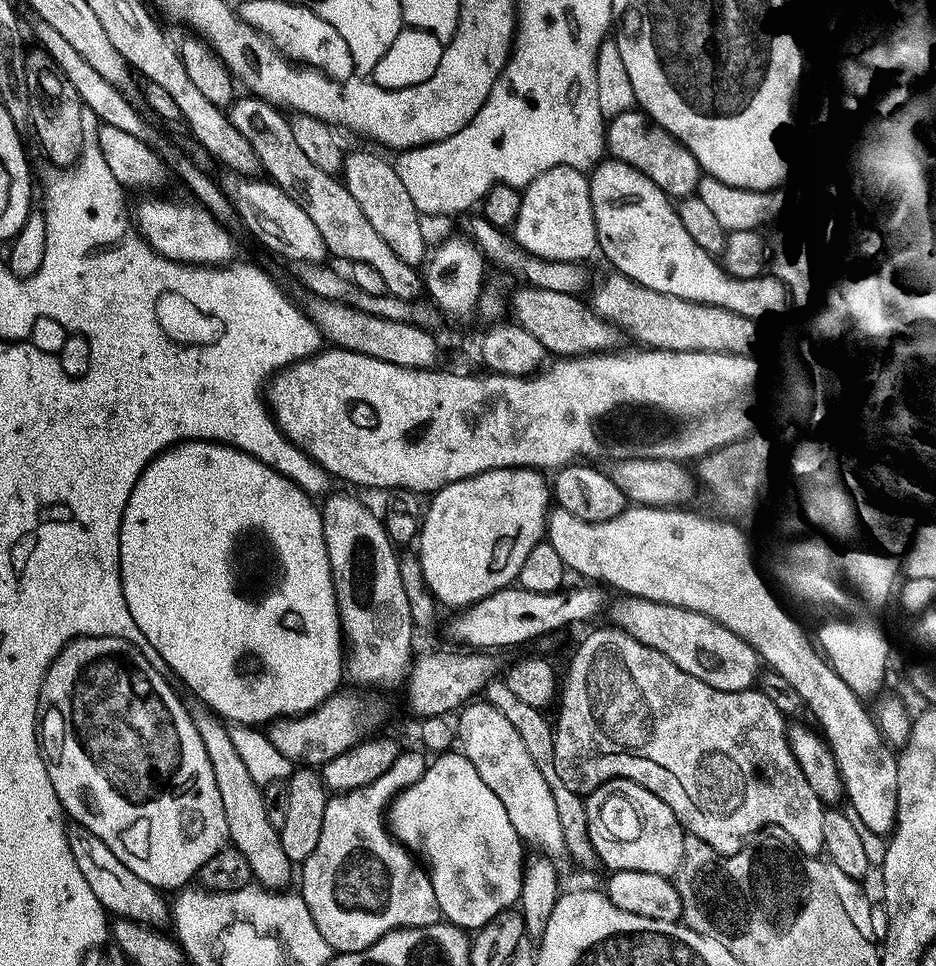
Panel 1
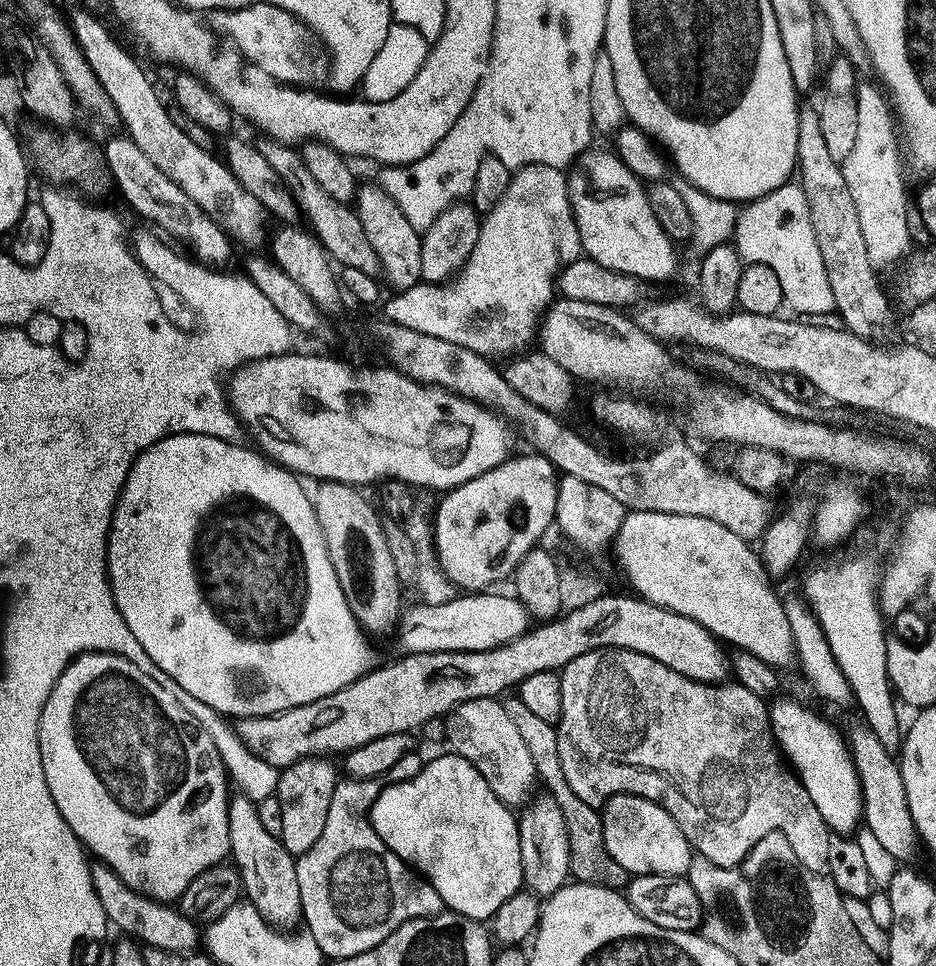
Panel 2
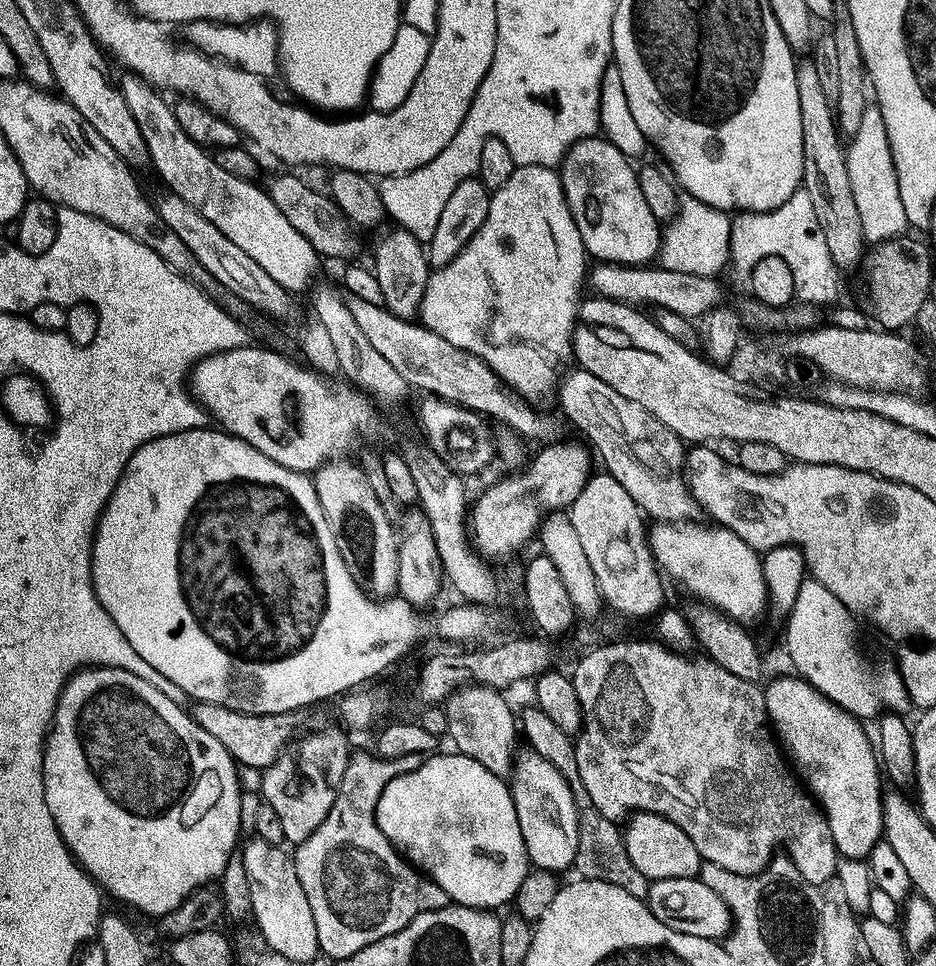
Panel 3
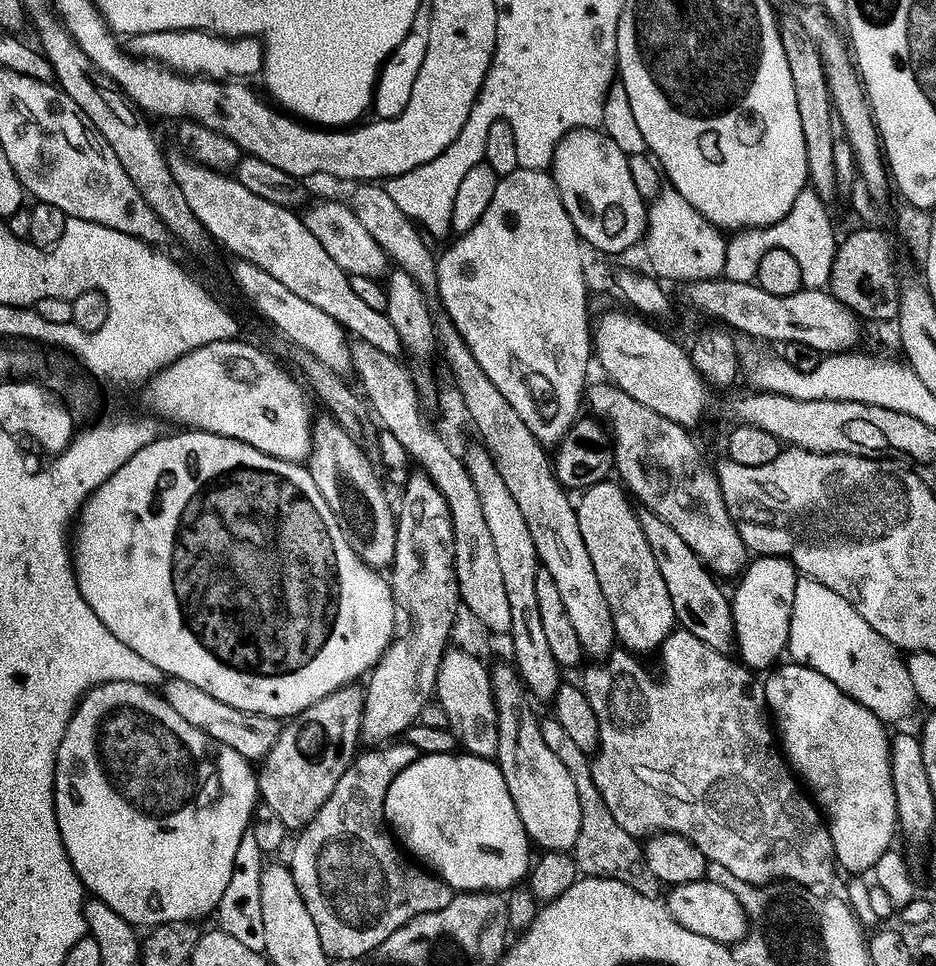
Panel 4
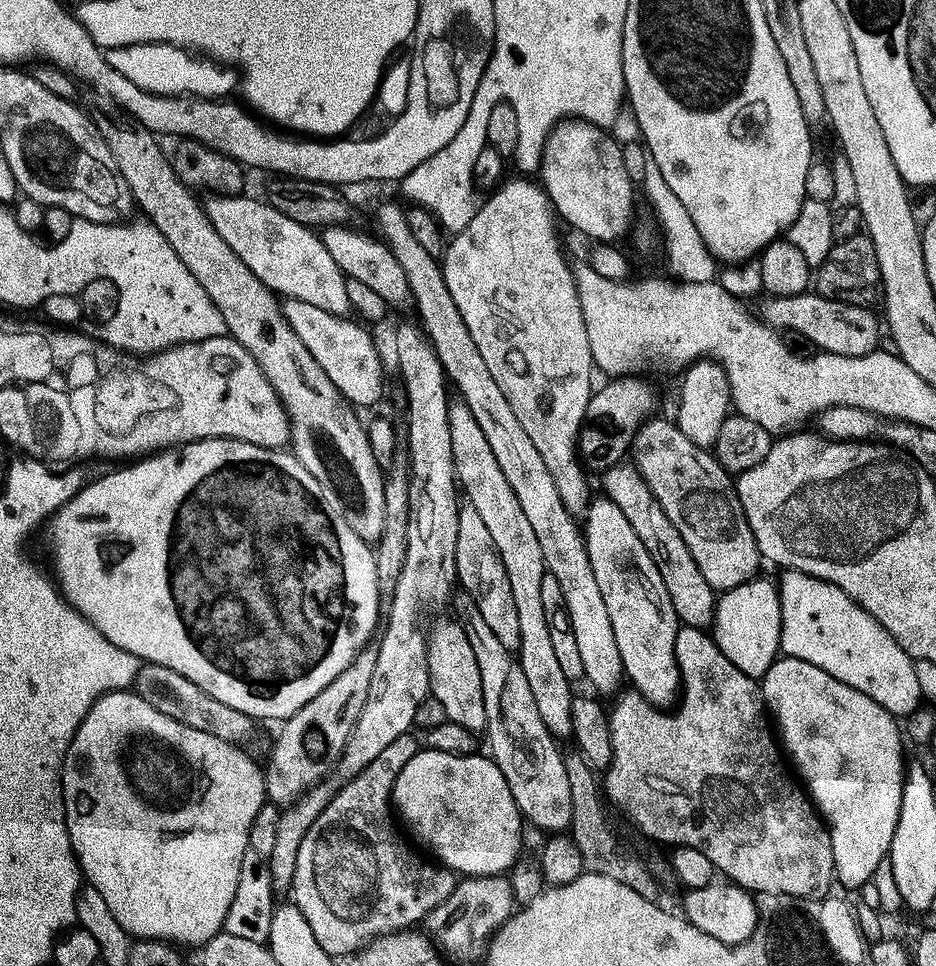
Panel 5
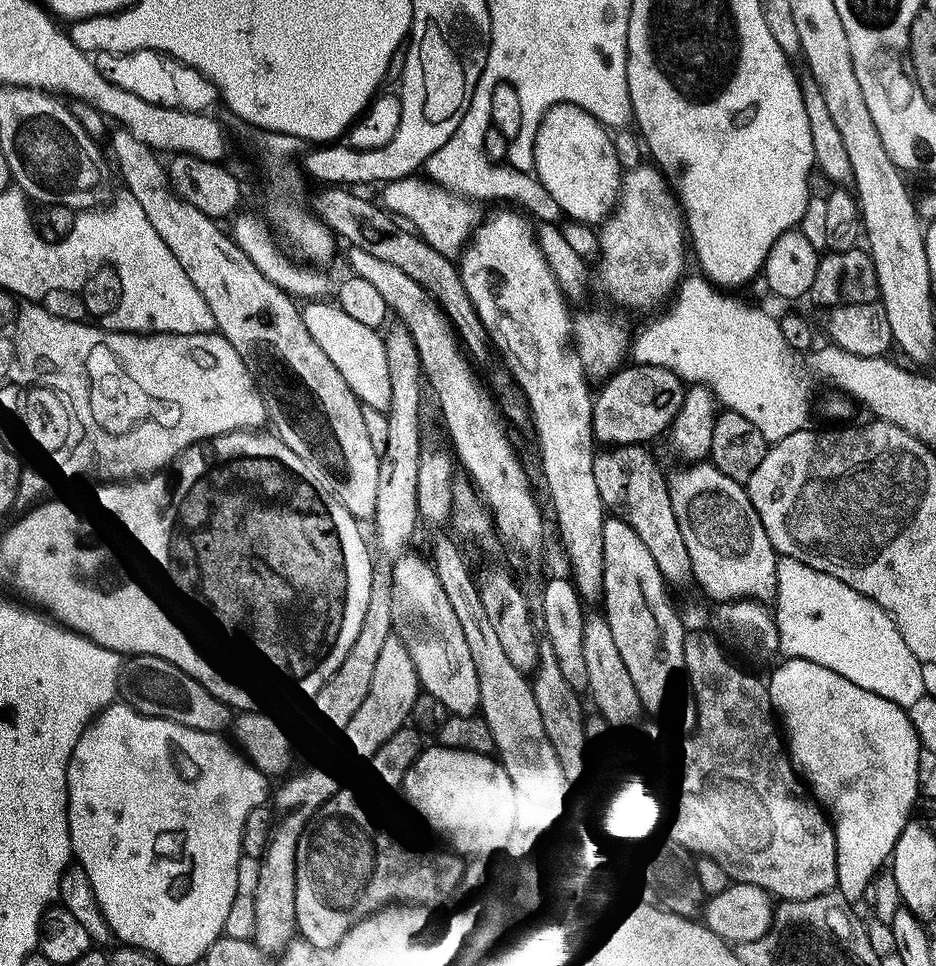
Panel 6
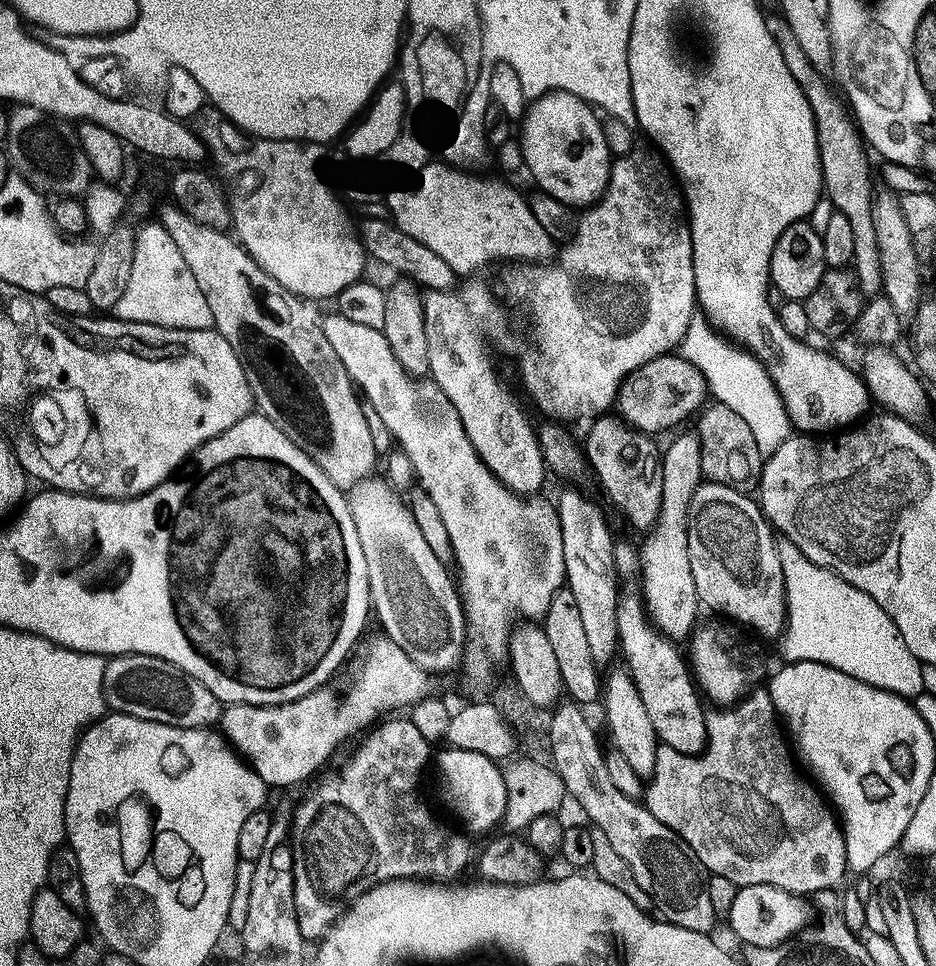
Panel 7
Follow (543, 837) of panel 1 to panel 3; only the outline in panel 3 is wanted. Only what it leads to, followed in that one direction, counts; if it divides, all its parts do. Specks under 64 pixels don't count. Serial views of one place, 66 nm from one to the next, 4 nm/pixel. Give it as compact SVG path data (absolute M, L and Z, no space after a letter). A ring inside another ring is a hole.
M465 683L457 687L447 700L443 701L446 722L448 723L447 739L461 756L474 758L474 762L482 762L486 770L504 778L512 771L514 753L517 751L518 720L512 716L512 708L503 700L497 689L485 684Z

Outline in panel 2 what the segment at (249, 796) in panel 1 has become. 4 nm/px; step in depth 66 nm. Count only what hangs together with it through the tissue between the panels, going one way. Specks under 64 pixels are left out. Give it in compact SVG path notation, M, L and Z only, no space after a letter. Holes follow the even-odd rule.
M236 794L228 801L228 850L239 872L243 895L269 924L284 930L301 919L302 894L298 886L297 857L288 853L280 838L267 833L259 822L257 803Z

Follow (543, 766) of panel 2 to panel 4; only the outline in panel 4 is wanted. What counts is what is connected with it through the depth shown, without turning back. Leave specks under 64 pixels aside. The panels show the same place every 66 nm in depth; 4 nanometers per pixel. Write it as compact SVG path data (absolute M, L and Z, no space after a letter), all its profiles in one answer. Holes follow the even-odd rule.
M554 718L547 719L540 720L542 739L546 742L546 746L550 746L550 750L554 750L554 754L558 754L558 762L562 762L566 770L570 770L570 778L574 778L574 790L578 790L578 806L582 808L582 820L581 825L578 826L578 838L574 849L577 869L585 877L601 876L607 880L617 880L638 890L638 894L646 898L657 899L662 892L660 879L654 874L654 870L650 870L641 841L626 830L622 830L622 826L614 822L614 814L606 810L606 802L602 802L602 796L594 786L589 753L581 750L567 736L562 722Z

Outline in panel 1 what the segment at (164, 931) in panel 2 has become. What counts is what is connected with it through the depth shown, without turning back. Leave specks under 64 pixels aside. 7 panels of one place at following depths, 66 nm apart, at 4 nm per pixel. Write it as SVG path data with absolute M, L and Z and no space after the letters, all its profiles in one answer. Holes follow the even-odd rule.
M73 823L67 831L70 854L74 854L74 863L78 866L82 878L86 878L86 883L94 893L94 898L98 898L105 912L122 920L147 924L156 930L163 929L163 924L169 923L169 903L166 900L164 902L160 897L163 895L154 886L150 886L150 882L142 882L138 874L126 870L126 866L122 866L122 862L114 858L110 848L97 836L89 836L88 831L80 824Z

